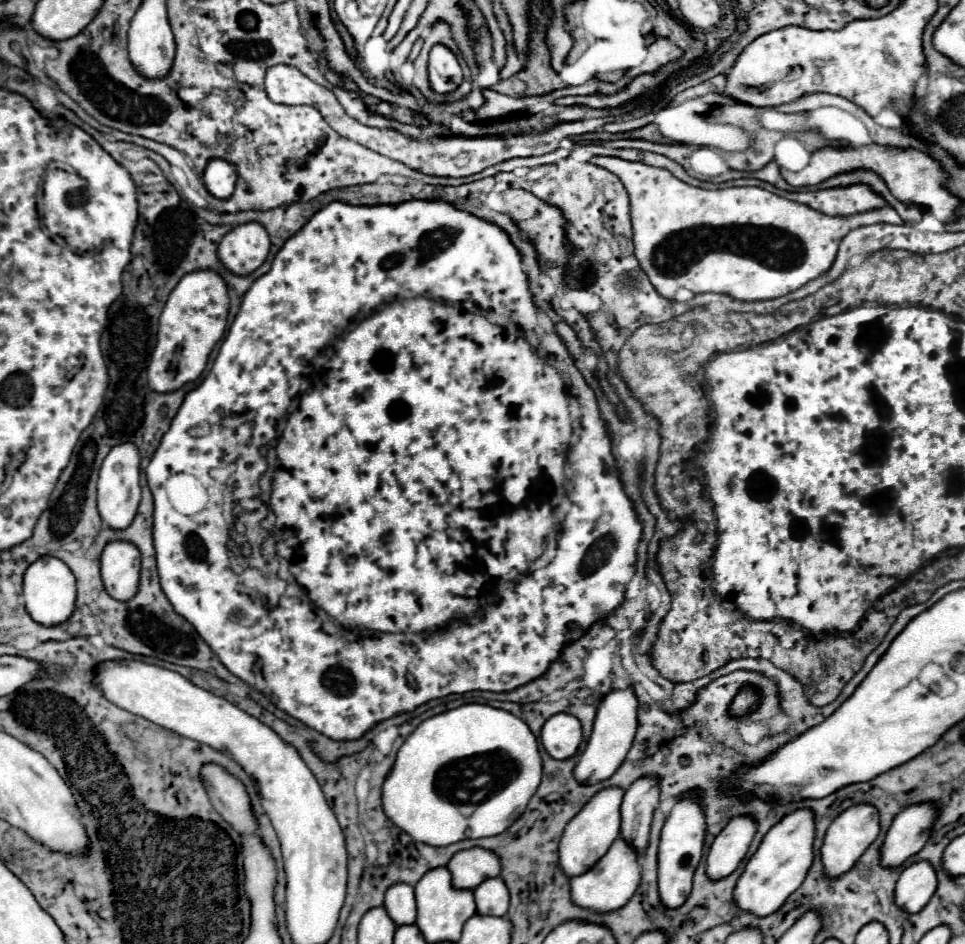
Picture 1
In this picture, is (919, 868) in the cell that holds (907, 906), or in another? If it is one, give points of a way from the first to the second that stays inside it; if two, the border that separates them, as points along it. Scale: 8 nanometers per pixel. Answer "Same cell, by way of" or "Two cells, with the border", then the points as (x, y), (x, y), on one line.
Same cell, by way of (910, 904)

